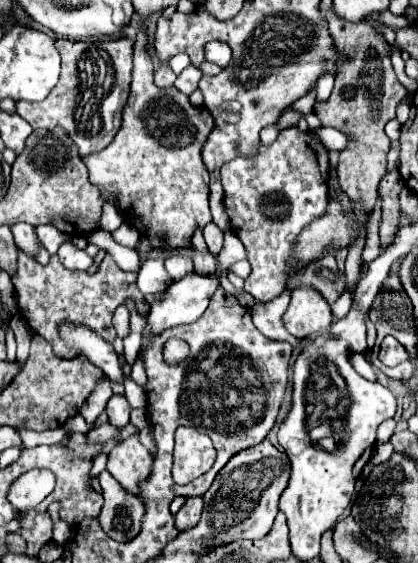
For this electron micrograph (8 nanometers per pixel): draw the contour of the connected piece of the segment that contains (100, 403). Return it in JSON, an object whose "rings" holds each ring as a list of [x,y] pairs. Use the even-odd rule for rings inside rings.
{"rings":[[[106,378],[106,382],[100,382],[100,386],[96,386],[94,394],[88,396],[88,400],[84,402],[84,406],[80,408],[82,418],[88,424],[94,424],[98,420],[98,416],[106,410],[106,402],[112,396],[112,388],[110,388],[110,380]]]}

